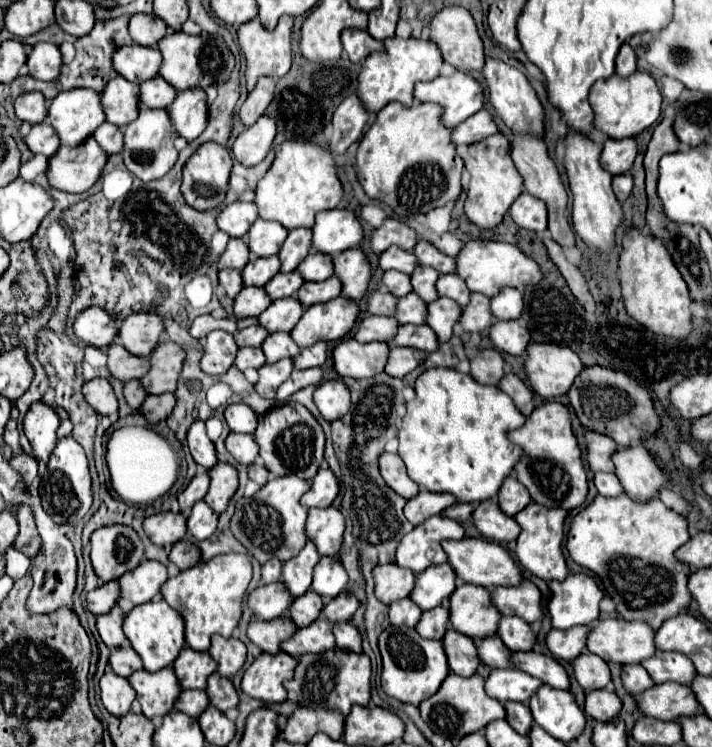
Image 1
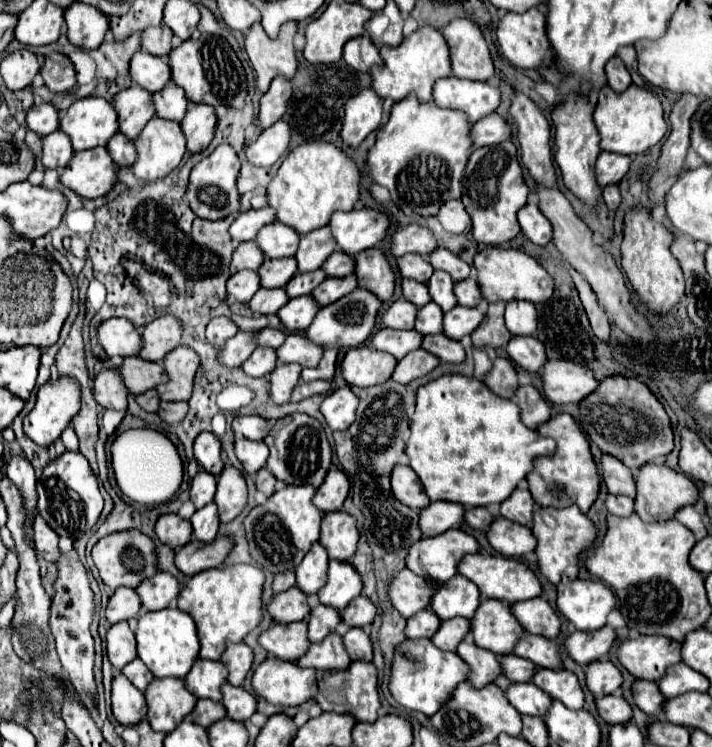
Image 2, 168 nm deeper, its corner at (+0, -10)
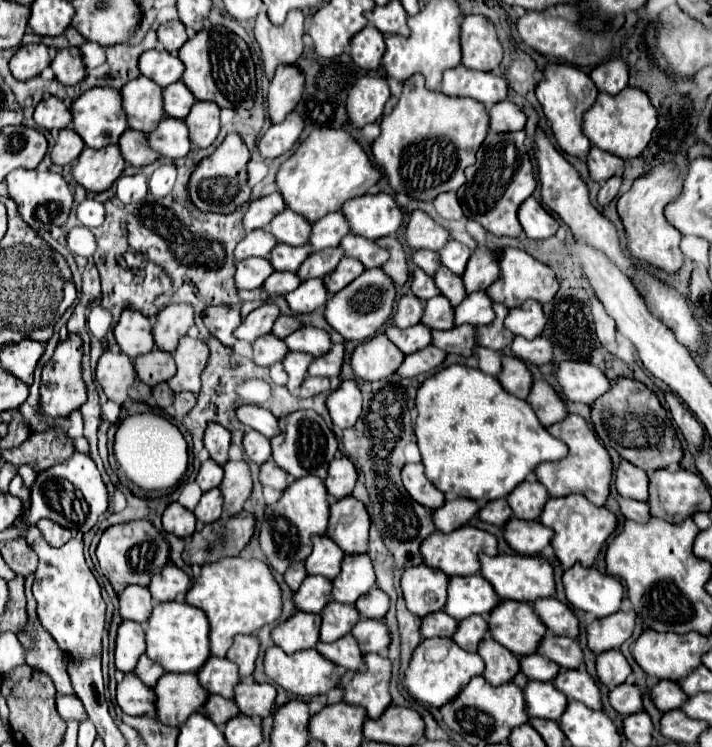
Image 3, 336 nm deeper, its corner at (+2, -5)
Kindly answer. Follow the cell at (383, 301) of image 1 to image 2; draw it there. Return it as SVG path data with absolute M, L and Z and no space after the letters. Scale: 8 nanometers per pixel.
M400 297L382 315L382 323L384 327L390 327L390 329L412 329L416 321L416 313L418 313L418 307L408 303L404 297Z

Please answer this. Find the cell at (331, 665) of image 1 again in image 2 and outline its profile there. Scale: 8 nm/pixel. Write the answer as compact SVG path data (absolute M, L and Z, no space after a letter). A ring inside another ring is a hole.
M354 661L352 667L346 671L346 681L342 685L332 683L334 673L320 675L320 693L316 701L324 711L336 713L352 713L356 721L374 723L380 709L378 697L378 671L372 663ZM326 687L338 687L340 693L326 695Z

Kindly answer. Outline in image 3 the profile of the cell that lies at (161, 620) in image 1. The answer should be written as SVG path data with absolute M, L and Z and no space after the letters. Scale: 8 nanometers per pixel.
M186 602L156 604L146 626L146 656L158 662L166 672L198 672L210 656L206 614Z

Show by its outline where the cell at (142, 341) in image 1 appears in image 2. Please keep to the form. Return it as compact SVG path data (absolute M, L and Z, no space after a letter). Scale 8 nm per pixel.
M162 315L154 319L142 331L140 357L146 361L162 361L166 353L180 345L182 329L182 321L174 315Z

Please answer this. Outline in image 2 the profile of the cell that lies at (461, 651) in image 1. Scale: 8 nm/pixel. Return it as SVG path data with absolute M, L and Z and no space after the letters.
M470 637L464 639L464 643L460 643L458 655L460 655L466 663L470 663L470 669L472 669L472 671L470 671L468 681L470 681L476 689L492 683L492 681L502 673L502 667L500 667L500 661L498 661L496 653L478 647Z

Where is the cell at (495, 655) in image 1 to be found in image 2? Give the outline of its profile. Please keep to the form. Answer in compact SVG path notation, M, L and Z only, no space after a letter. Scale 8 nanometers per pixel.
M502 655L498 657L500 663L502 663L502 671L504 675L514 681L514 683L528 683L532 677L534 677L534 671L536 671L536 665L530 663L528 659L524 657L518 657L518 655Z

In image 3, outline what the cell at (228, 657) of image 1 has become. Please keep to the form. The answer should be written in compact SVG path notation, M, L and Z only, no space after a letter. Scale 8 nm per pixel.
M236 636L234 644L230 646L226 658L238 664L238 674L242 680L250 678L254 672L254 662L258 658L258 650L260 650L260 642L256 636Z

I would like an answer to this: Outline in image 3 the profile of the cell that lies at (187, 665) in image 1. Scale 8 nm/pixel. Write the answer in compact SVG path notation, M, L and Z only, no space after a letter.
M210 656L208 662L196 672L198 682L202 688L206 688L210 694L220 694L222 698L234 696L234 684L240 682L238 678L238 666L230 662L228 658Z

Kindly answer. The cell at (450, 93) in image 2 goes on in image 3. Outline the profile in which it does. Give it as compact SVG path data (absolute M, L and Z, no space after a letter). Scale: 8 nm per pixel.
M456 66L446 70L442 78L440 92L446 96L468 96L484 106L492 106L506 98L508 82L504 76L496 76L492 72L476 72L464 66Z

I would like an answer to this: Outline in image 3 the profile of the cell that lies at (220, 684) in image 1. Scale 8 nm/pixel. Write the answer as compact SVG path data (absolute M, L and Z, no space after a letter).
M238 682L234 686L234 702L240 714L250 718L270 716L276 698L276 688L272 684L256 682Z

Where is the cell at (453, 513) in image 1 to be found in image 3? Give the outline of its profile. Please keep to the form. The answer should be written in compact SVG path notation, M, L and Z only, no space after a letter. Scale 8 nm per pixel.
M500 498L500 500L494 500L494 502L486 502L486 504L478 510L478 518L480 518L482 522L496 524L496 526L504 526L510 516L512 516L512 510L510 510L506 498Z

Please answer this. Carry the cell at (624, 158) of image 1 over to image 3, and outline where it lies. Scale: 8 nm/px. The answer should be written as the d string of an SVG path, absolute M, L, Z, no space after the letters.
M592 146L590 148L590 154L588 154L588 170L590 170L590 178L594 182L606 182L608 178L612 178L618 168L624 166L624 160L610 154L610 152L604 152L602 148L598 146Z

